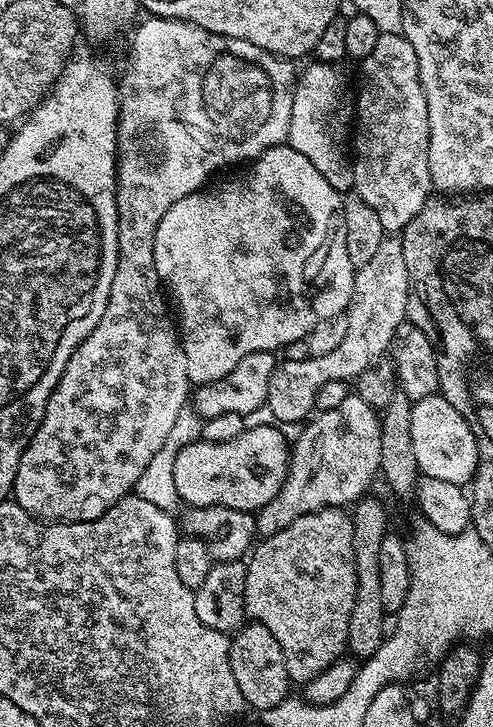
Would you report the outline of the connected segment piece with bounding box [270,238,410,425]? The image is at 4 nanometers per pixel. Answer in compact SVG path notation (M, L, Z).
M386 238L378 254L374 254L374 258L357 271L352 303L346 309L348 332L337 340L336 348L324 356L309 359L309 364L288 364L279 369L279 379L284 381L281 384L279 381L273 387L270 393L270 409L272 408L273 414L281 420L281 425L288 424L291 420L307 421L316 408L316 395L322 385L335 380L355 381L383 357L380 355L388 347L393 347L401 331L400 323L403 322L404 315L407 312L409 315L410 312L409 291L408 267L400 241L396 238Z

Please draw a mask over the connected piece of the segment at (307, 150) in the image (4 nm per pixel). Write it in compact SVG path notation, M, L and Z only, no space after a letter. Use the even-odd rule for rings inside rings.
M312 62L305 72L299 73L287 143L298 150L298 154L306 154L306 158L314 162L314 170L318 170L336 192L348 194L354 188L350 159L350 125L354 120L354 104L336 68L339 67L332 62Z

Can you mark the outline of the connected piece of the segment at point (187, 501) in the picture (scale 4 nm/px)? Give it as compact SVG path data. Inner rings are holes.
M245 427L235 440L212 443L198 439L174 460L174 486L185 505L201 508L217 504L255 513L279 492L290 467L290 444L276 428Z

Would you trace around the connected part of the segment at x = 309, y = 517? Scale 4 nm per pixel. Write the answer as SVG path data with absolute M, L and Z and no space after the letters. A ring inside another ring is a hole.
M339 508L311 512L273 536L261 539L246 564L244 611L274 634L285 654L290 680L300 686L333 667L348 646L350 614L358 590L352 523L353 517Z

